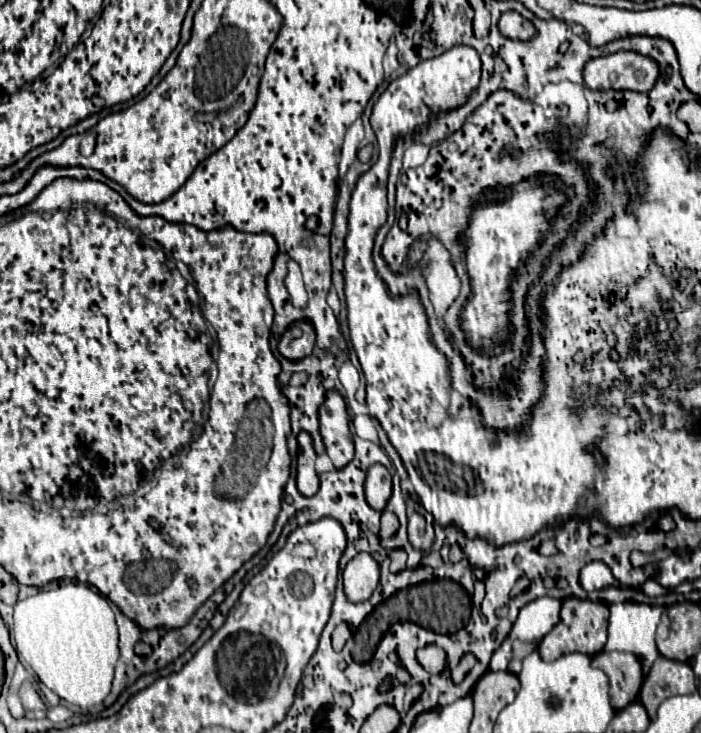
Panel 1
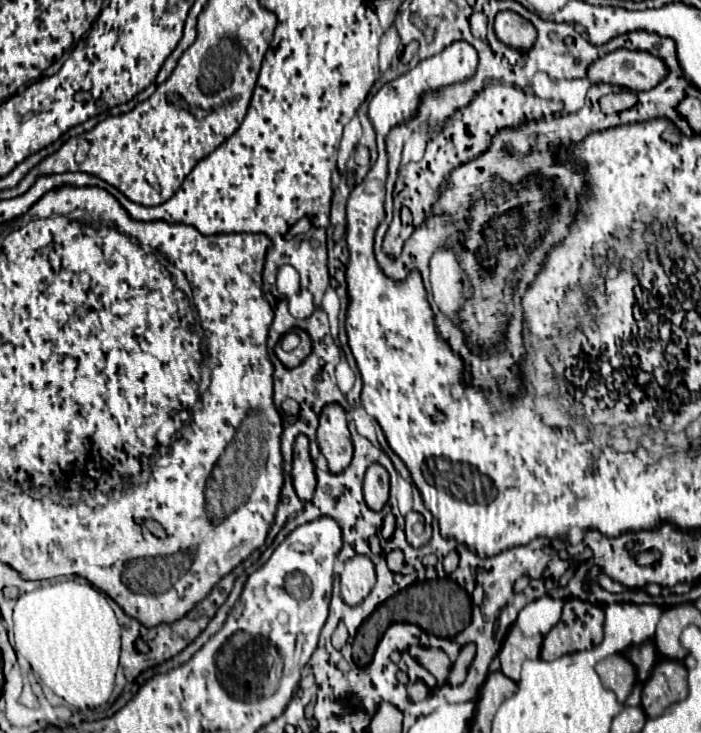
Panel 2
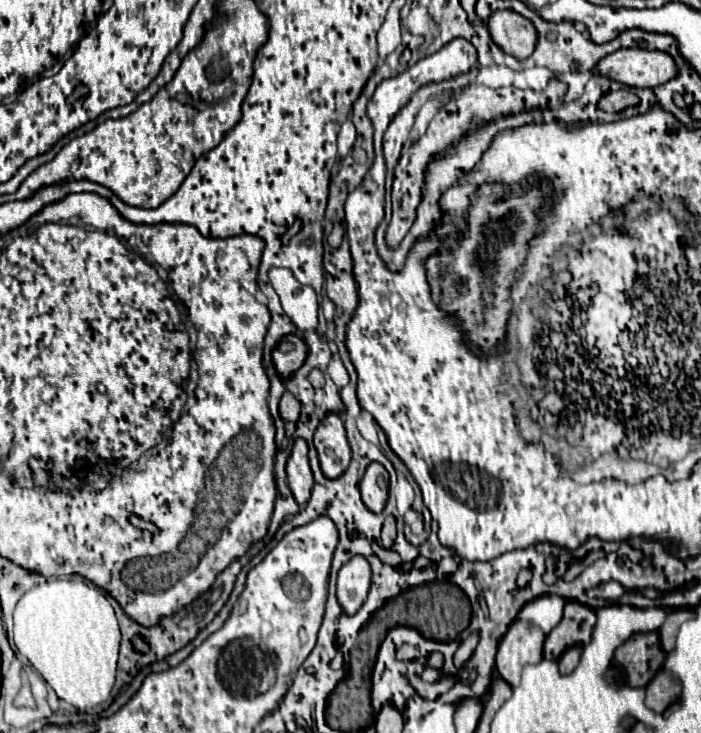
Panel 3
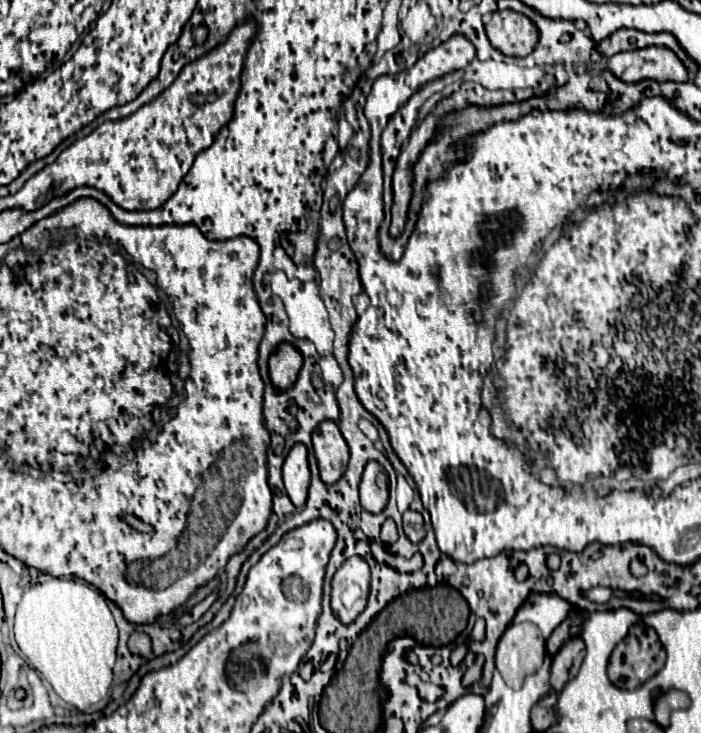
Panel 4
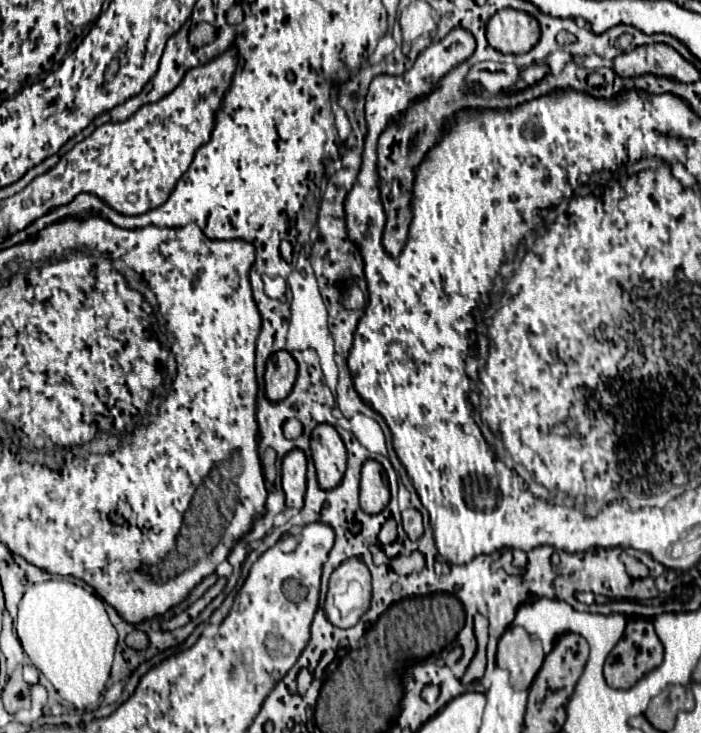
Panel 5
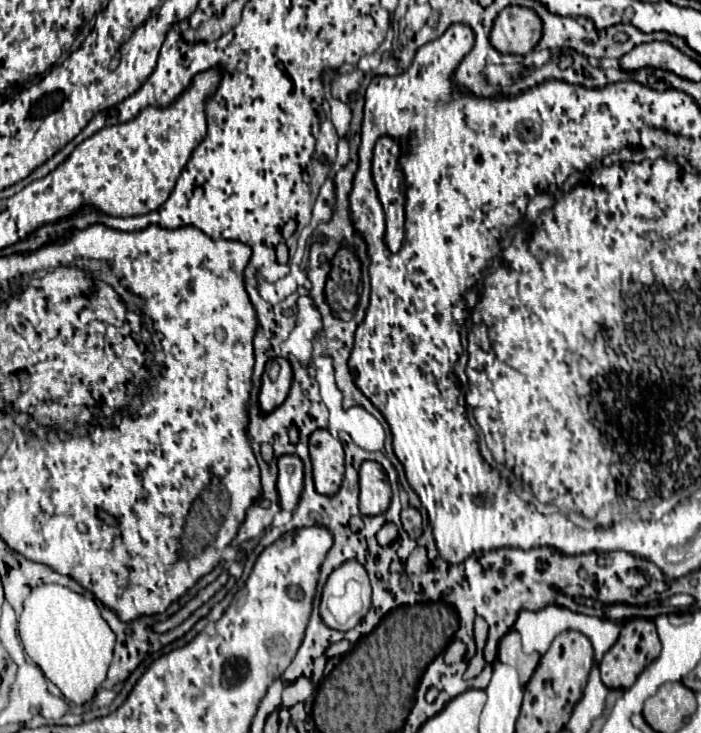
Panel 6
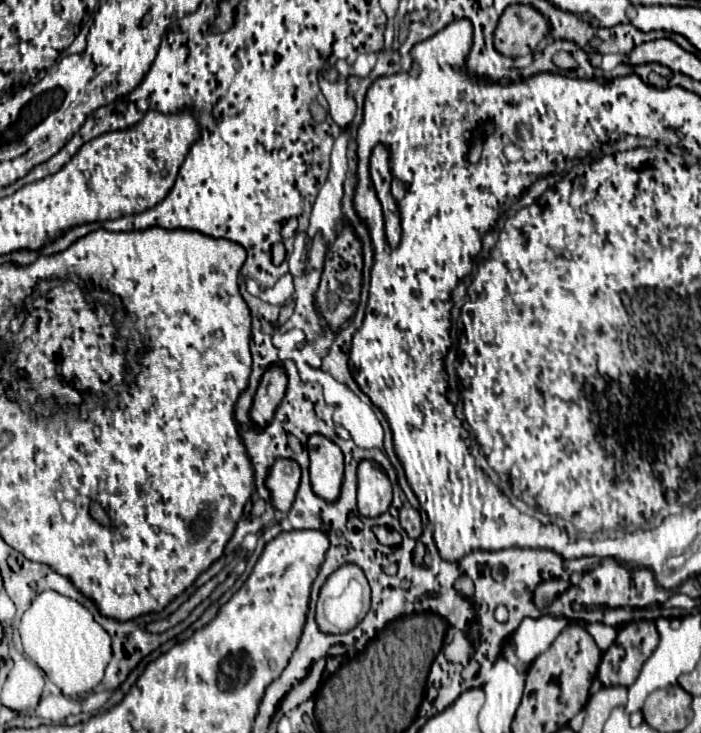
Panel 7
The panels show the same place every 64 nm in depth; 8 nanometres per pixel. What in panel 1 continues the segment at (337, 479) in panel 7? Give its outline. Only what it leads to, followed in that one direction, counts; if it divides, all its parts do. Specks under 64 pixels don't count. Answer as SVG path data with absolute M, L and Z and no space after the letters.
M328 390L328 396L320 406L320 434L326 446L326 454L334 466L346 466L354 456L354 444L348 430L346 404L338 390Z

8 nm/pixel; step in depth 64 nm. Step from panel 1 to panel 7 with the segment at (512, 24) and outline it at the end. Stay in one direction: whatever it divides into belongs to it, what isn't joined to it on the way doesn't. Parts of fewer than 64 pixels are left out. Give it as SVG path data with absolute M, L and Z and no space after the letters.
M508 6L494 30L494 46L500 54L518 58L534 52L548 36L548 20L532 6Z

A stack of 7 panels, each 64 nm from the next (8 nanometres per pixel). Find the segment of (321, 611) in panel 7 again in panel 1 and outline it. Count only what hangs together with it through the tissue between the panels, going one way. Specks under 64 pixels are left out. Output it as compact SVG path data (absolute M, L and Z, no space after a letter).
M360 552L342 572L344 592L350 602L364 602L372 596L380 582L380 566L368 552Z

